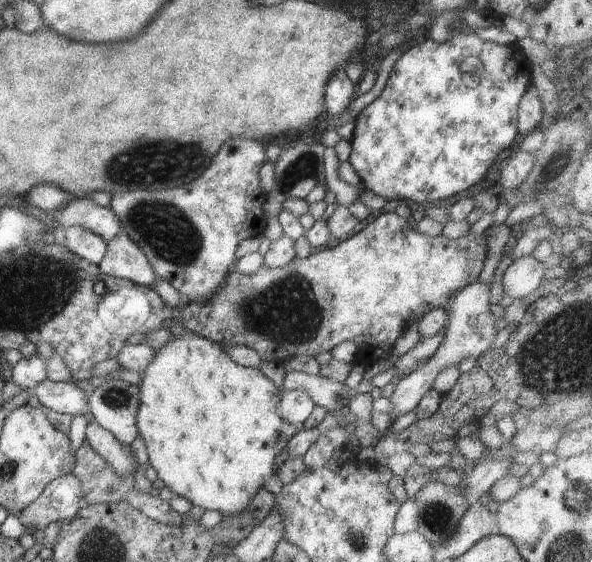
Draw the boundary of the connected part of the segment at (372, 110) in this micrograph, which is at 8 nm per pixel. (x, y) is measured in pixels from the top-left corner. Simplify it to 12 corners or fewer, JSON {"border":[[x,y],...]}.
{"border":[[428,37],[356,117],[387,201],[473,187],[518,133],[532,63]]}

